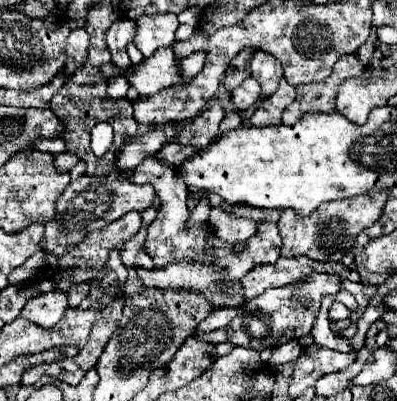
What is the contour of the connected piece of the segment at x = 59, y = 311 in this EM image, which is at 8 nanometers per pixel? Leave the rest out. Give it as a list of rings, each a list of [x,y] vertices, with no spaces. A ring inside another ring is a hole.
[[[47,292],[31,298],[21,310],[21,316],[43,328],[53,328],[67,308],[67,292]]]

